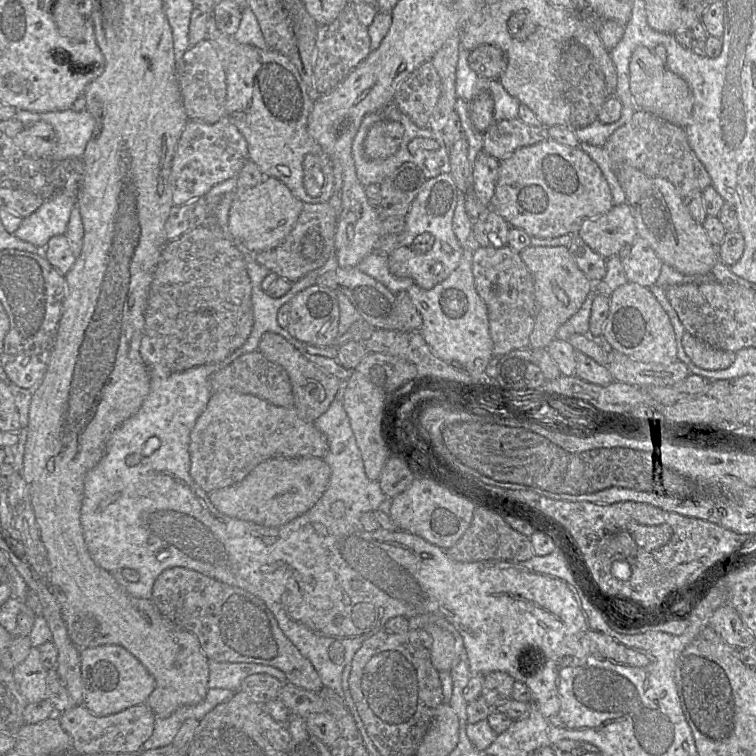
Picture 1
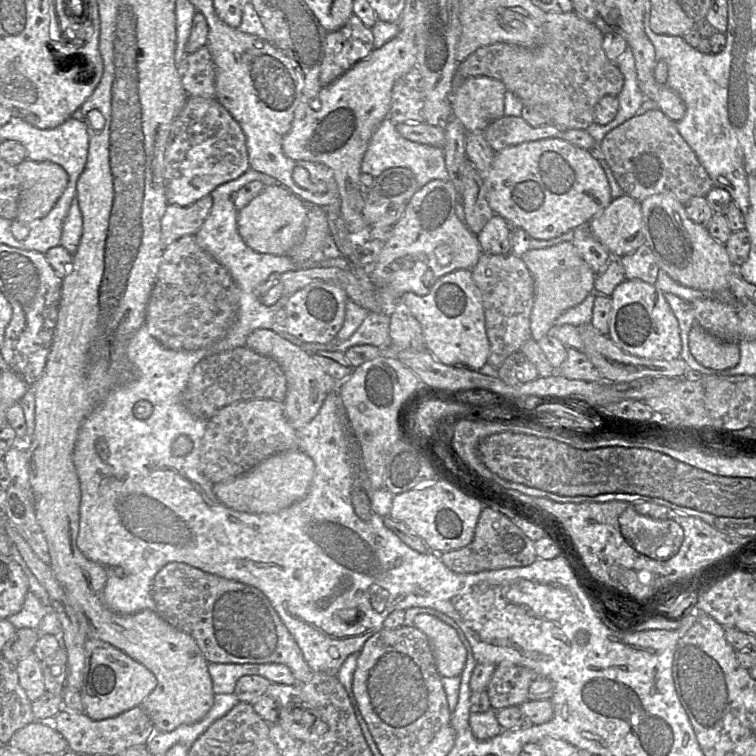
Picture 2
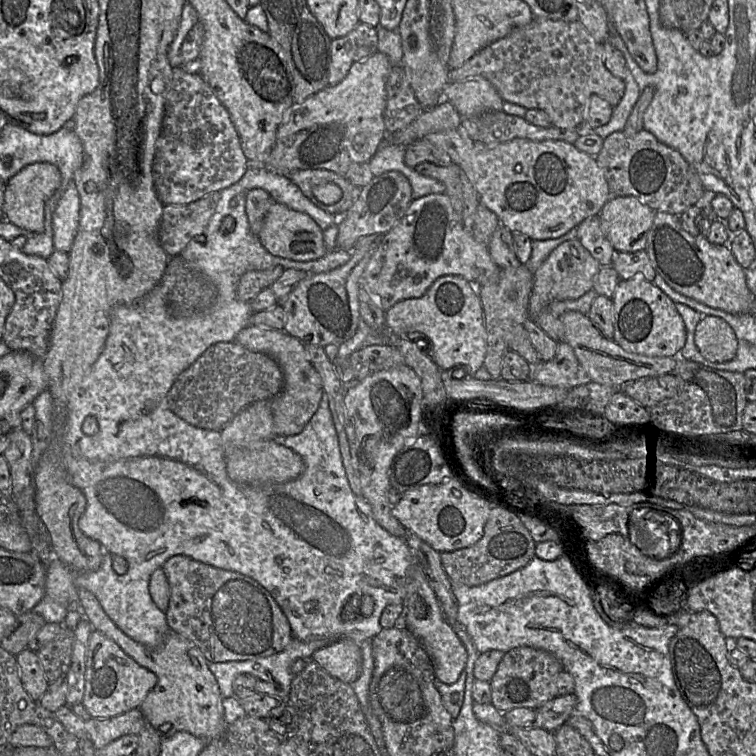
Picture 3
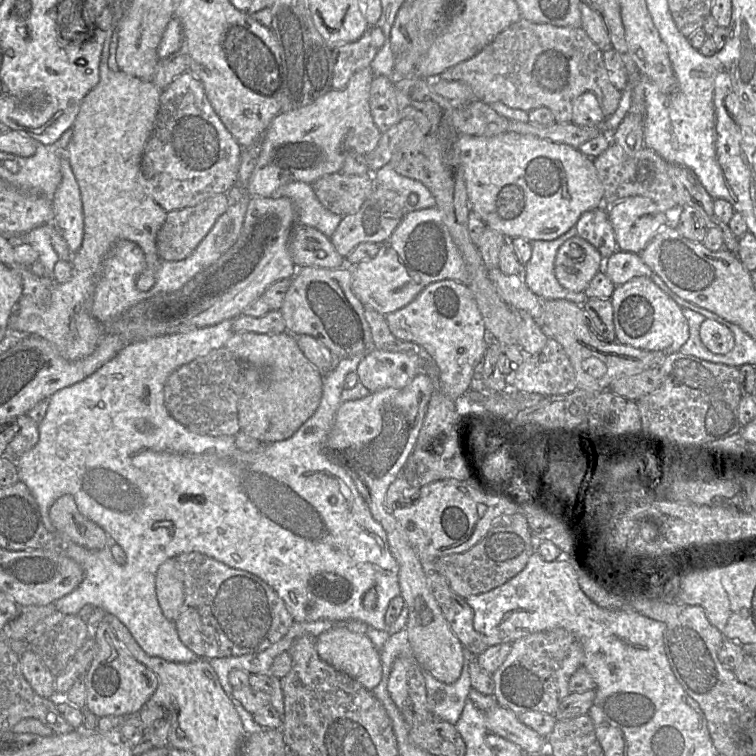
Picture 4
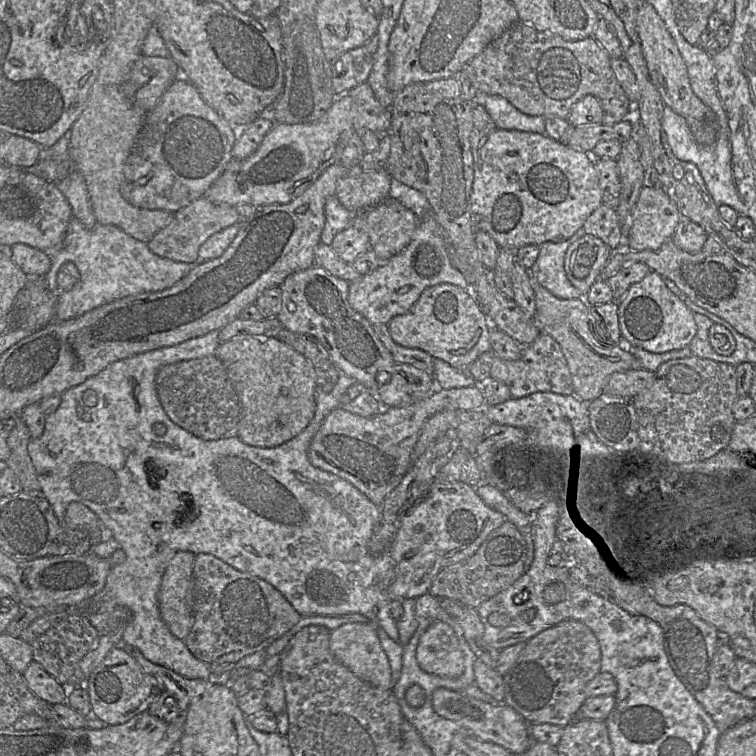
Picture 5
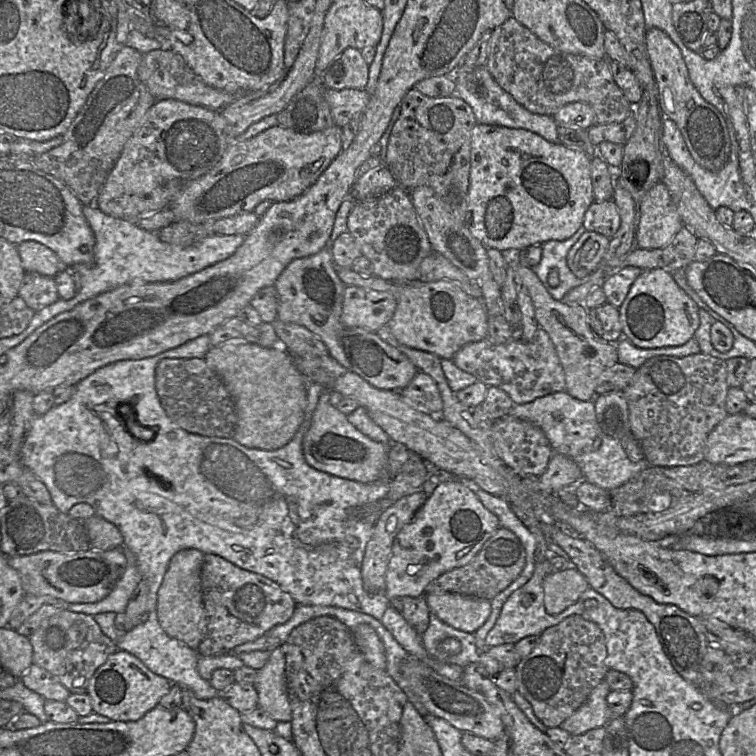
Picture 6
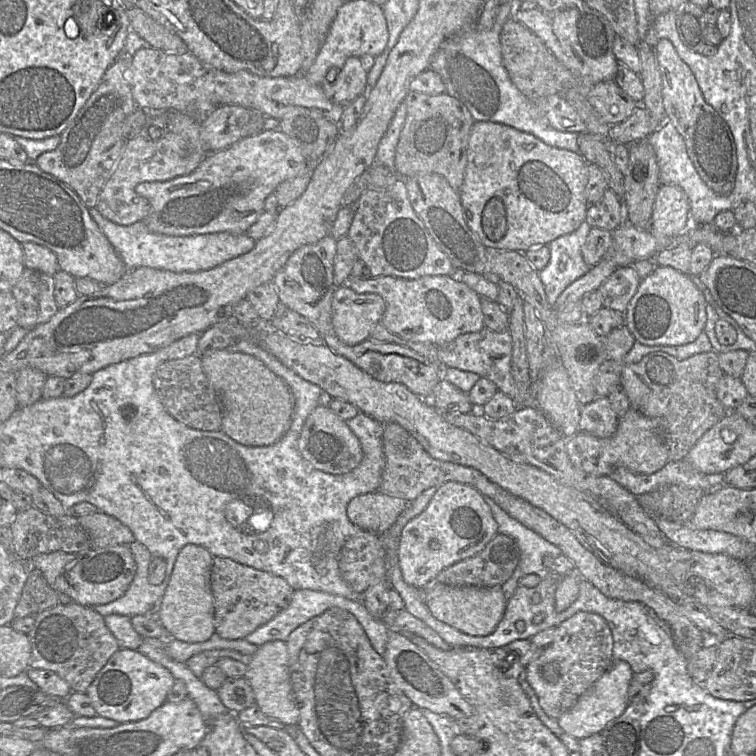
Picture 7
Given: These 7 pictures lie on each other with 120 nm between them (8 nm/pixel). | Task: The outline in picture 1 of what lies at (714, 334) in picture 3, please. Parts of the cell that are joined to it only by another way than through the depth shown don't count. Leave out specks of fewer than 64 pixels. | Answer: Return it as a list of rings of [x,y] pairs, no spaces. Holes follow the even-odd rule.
[[[688,332],[682,337],[682,345],[693,364],[705,370],[725,369],[735,360],[734,352],[715,349]]]

